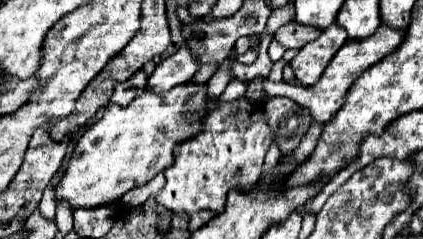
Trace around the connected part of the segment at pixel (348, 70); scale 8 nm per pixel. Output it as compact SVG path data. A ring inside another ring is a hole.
M382 24L368 40L348 40L338 50L338 54L332 58L332 62L324 70L322 78L318 80L318 84L314 84L314 86L296 86L296 84L288 84L288 82L276 84L276 82L270 82L265 78L263 82L264 90L272 96L286 96L286 98L296 100L298 104L302 104L304 108L310 110L310 114L316 122L326 124L336 114L336 110L340 110L340 104L344 104L344 96L348 94L348 88L356 82L356 78L364 70L368 70L372 64L378 64L384 56L392 54L402 44L404 36L406 36L406 28L398 30L398 28L388 28L388 24Z

